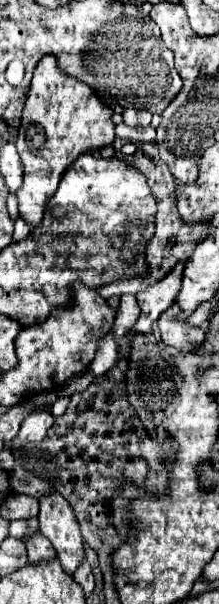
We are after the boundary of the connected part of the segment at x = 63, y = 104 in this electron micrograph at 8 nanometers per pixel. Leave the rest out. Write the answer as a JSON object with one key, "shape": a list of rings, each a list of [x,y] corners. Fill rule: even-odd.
{"shape":[[[54,55],[42,57],[32,77],[16,139],[16,147],[24,163],[24,183],[18,191],[18,209],[32,227],[42,223],[46,201],[54,195],[64,169],[78,155],[114,141],[112,113],[114,111],[90,85],[62,73]]]}

